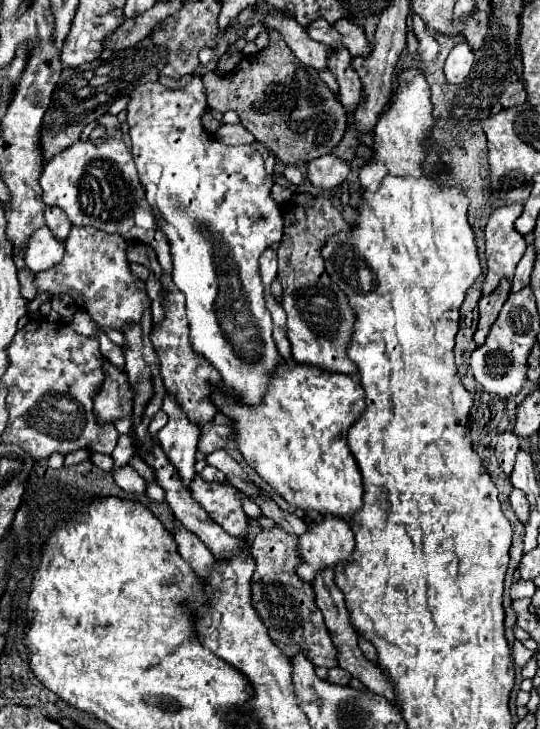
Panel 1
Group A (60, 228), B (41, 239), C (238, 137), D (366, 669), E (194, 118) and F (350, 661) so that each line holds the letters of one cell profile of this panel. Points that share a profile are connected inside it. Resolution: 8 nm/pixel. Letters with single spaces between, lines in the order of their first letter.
A
B
C
D F
E

